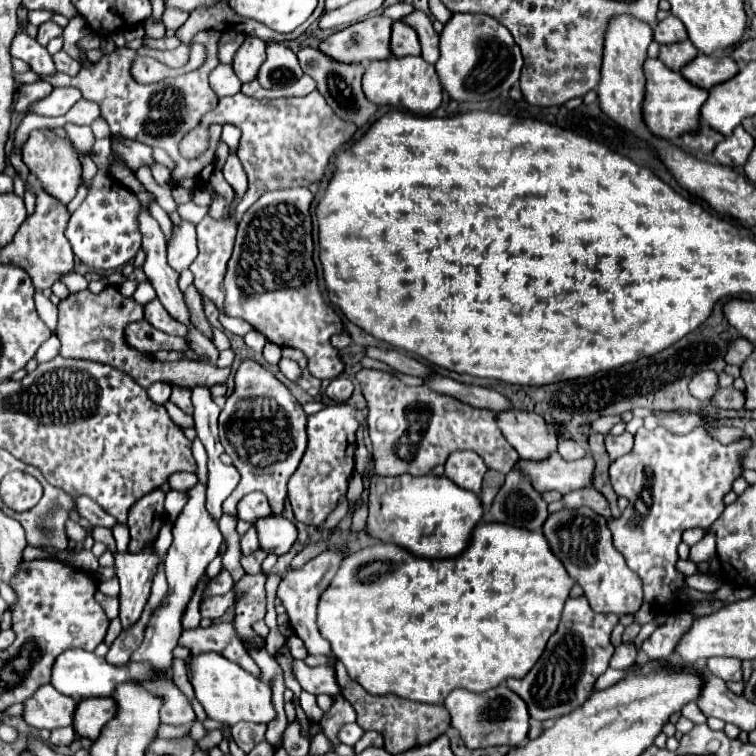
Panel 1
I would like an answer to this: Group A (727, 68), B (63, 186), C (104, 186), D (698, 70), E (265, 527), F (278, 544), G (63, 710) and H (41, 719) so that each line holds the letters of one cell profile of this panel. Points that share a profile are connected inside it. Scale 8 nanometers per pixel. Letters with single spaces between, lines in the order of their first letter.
A D
B
C
E F
G H

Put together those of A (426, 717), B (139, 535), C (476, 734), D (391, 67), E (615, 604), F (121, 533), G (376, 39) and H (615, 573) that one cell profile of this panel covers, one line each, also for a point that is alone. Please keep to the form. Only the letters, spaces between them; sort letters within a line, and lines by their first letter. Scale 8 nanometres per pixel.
A
B
C
D
E H
F
G

